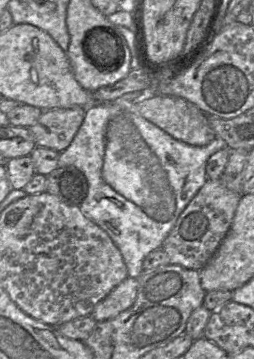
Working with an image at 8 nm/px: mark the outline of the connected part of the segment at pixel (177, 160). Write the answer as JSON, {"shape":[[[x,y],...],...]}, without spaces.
{"shape":[[[135,91],[126,93],[111,102],[103,102],[91,107],[87,107],[83,123],[81,124],[71,144],[65,150],[59,153],[58,159],[58,167],[74,166],[85,175],[88,181],[88,193],[80,204],[80,210],[85,217],[105,230],[113,240],[122,254],[124,262],[127,266],[128,277],[130,278],[137,278],[142,274],[144,258],[151,251],[162,247],[164,240],[174,227],[179,215],[207,181],[206,165],[209,157],[221,149],[227,148],[226,141],[220,137],[216,137],[213,141],[205,146],[193,146],[173,138],[152,122],[135,113],[134,102],[141,99],[143,99],[143,93],[141,91]]]}

